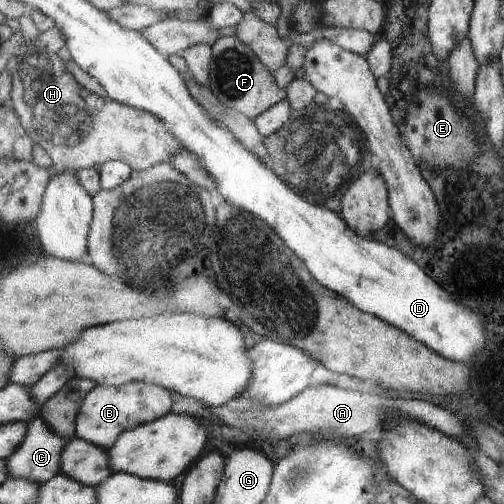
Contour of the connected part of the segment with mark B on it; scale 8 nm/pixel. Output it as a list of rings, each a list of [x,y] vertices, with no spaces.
[[[144,381],[119,387],[99,385],[84,400],[84,406],[78,414],[77,436],[100,448],[112,450],[118,444],[118,437],[126,430],[156,422],[172,413],[174,402],[171,390]]]

